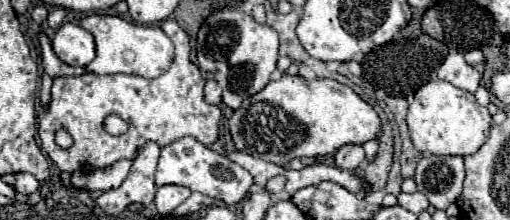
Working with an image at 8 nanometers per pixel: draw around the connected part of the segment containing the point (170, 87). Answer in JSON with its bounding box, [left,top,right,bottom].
[38,19,222,173]

